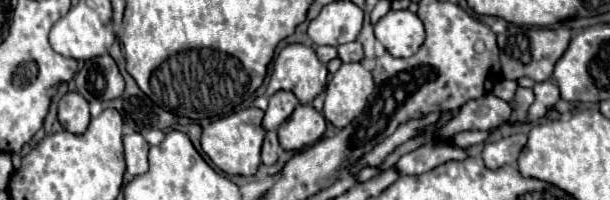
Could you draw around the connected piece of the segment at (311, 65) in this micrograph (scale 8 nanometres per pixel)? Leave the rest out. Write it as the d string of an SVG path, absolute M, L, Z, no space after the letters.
M290 44L282 48L274 60L272 78L266 92L272 96L278 90L290 90L296 94L300 104L310 104L322 92L326 74L326 66L318 60L314 48Z

